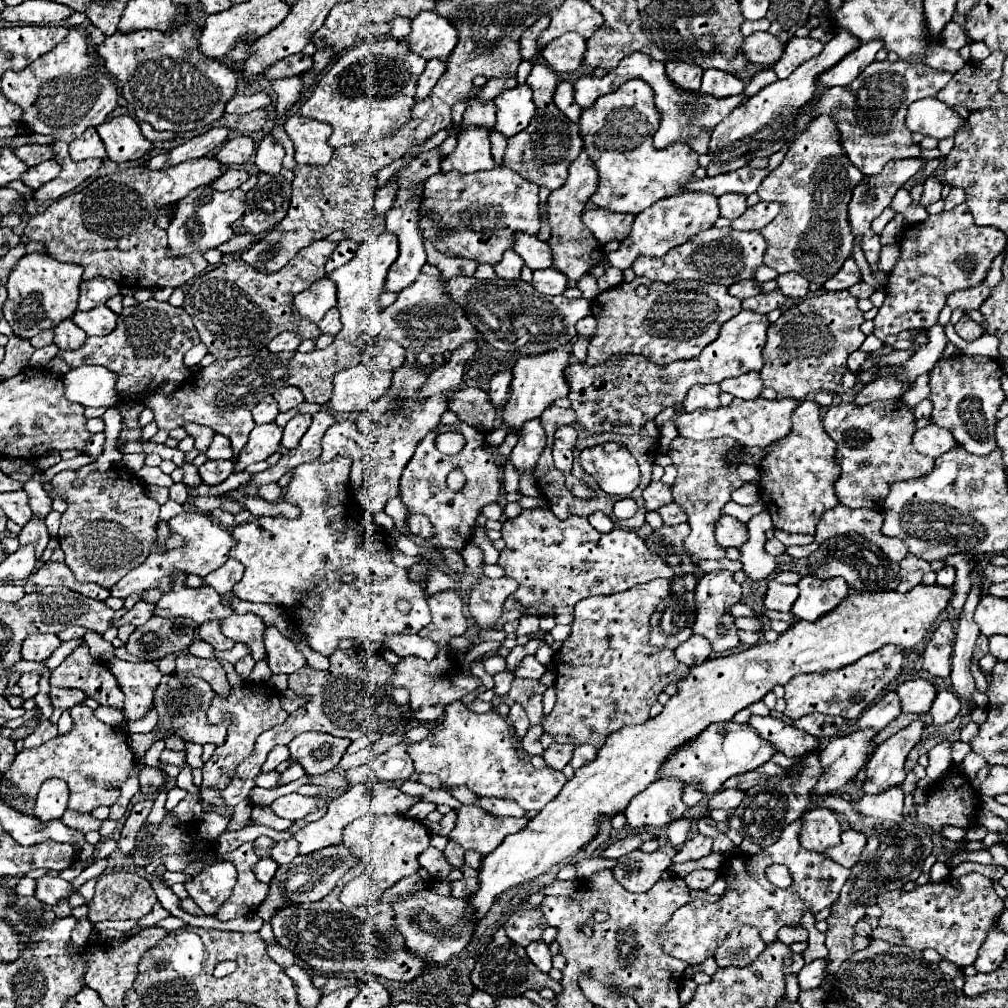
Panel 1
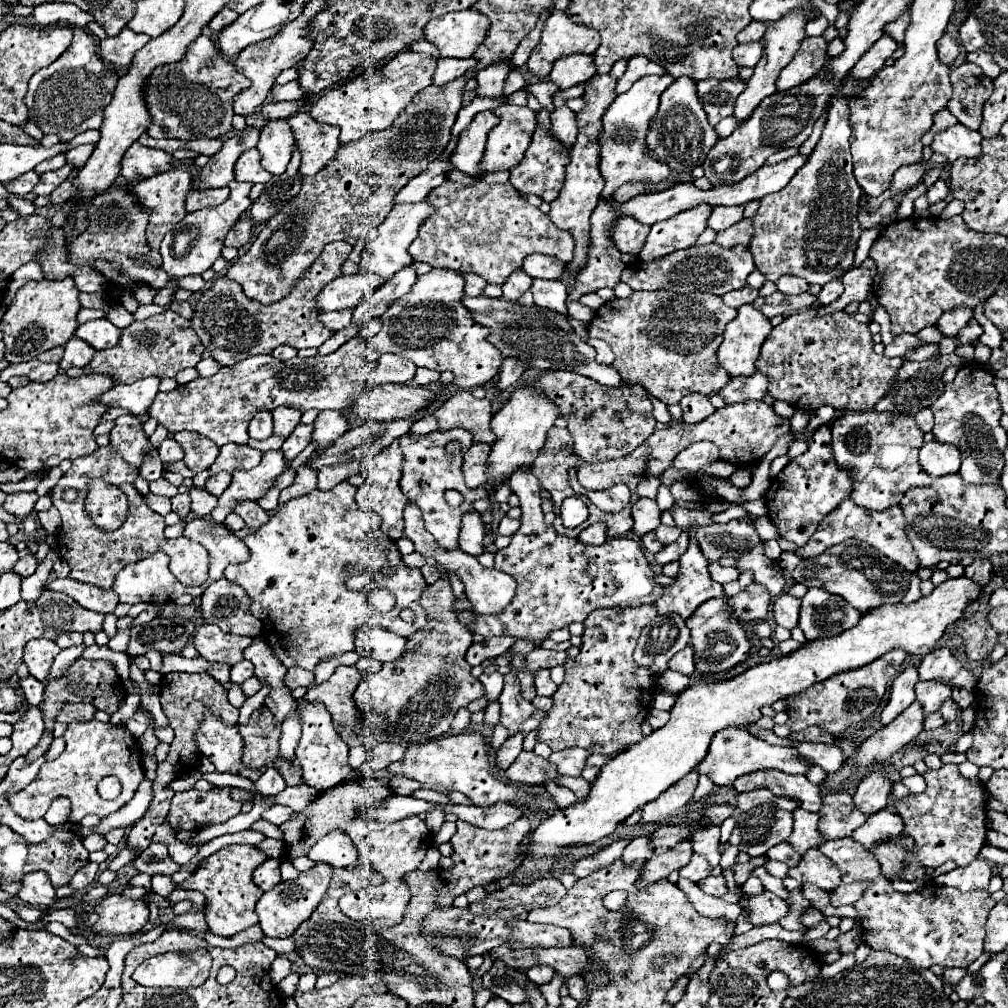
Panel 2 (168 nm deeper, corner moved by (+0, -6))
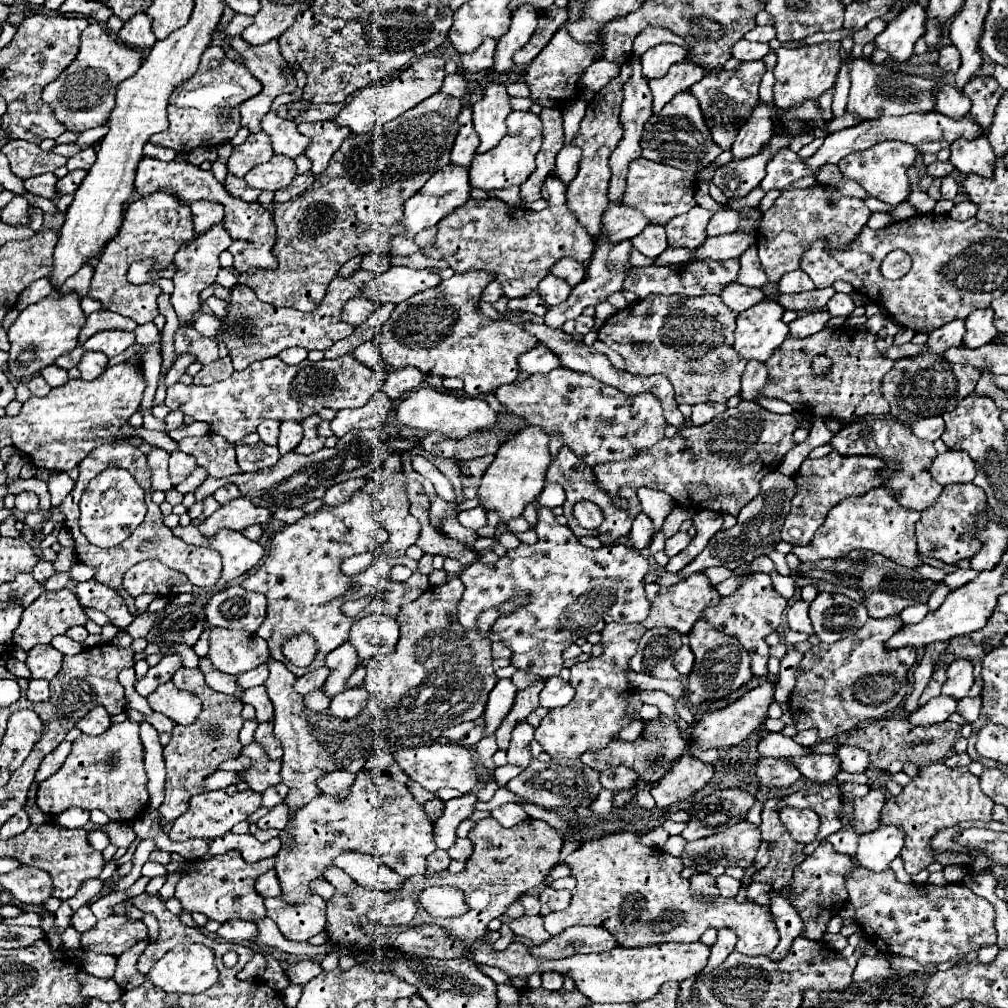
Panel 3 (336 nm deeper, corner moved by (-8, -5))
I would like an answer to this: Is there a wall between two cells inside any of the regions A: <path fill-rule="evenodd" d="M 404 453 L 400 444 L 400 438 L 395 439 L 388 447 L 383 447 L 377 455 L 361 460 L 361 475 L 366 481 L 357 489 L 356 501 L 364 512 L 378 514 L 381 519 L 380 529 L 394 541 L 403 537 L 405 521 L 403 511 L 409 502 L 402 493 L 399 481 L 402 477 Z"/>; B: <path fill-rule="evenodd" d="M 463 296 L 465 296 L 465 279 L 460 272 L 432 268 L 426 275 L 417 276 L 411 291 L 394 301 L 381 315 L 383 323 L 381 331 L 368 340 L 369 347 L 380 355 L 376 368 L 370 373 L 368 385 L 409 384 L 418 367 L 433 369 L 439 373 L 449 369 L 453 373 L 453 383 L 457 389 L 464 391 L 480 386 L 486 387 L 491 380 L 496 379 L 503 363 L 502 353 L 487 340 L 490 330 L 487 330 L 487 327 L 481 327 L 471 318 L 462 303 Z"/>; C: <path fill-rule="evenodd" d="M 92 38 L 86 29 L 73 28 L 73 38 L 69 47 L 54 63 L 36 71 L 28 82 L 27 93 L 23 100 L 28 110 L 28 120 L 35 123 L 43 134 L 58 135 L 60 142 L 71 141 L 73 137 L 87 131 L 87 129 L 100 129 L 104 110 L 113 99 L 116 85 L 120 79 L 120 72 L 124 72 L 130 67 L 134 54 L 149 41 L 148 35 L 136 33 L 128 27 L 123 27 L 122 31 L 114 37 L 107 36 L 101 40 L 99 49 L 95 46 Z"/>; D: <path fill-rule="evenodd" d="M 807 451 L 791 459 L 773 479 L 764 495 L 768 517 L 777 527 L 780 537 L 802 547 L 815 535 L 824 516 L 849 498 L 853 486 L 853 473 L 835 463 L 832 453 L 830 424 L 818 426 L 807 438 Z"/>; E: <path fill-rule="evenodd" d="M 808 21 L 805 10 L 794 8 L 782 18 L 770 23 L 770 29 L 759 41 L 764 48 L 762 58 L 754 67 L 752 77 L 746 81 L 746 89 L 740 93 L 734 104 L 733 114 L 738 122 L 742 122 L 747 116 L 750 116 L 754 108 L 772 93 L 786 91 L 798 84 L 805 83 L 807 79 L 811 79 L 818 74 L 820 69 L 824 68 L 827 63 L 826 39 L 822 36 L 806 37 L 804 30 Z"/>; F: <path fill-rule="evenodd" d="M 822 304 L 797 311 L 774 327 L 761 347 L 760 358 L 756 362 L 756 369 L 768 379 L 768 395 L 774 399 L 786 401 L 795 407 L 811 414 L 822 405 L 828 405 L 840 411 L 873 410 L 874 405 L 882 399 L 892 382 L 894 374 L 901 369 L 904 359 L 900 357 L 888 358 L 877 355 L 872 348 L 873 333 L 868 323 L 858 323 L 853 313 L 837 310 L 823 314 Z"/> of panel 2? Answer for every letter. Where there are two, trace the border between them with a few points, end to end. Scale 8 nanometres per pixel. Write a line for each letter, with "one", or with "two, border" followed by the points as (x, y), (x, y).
A: one
B: two, border (380, 355), (384, 352), (393, 352), (408, 358), (417, 367)
C: two, border (98, 49), (97, 54), (106, 63), (120, 71)
D: one
E: two, border (805, 36), (792, 58), (781, 69), (776, 78), (774, 84), (777, 90)
F: one

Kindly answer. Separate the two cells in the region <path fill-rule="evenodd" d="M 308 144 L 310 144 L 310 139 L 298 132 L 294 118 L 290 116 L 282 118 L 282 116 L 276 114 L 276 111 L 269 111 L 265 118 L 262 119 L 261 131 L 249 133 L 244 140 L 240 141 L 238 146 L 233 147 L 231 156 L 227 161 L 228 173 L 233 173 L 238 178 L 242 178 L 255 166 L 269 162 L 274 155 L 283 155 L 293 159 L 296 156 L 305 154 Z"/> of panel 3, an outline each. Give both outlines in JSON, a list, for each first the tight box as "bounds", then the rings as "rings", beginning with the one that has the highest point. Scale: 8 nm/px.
[{"bounds":[261,111,310,159],"rings":[[[269,111],[262,119],[261,131],[270,136],[275,155],[283,155],[290,159],[305,154],[306,147],[310,144],[310,139],[298,132],[294,118],[282,118],[276,111]]]},{"bounds":[227,132,274,178],"rings":[[[266,132],[249,133],[238,146],[233,147],[227,161],[228,173],[242,178],[255,166],[269,162],[274,155],[270,136]]]}]

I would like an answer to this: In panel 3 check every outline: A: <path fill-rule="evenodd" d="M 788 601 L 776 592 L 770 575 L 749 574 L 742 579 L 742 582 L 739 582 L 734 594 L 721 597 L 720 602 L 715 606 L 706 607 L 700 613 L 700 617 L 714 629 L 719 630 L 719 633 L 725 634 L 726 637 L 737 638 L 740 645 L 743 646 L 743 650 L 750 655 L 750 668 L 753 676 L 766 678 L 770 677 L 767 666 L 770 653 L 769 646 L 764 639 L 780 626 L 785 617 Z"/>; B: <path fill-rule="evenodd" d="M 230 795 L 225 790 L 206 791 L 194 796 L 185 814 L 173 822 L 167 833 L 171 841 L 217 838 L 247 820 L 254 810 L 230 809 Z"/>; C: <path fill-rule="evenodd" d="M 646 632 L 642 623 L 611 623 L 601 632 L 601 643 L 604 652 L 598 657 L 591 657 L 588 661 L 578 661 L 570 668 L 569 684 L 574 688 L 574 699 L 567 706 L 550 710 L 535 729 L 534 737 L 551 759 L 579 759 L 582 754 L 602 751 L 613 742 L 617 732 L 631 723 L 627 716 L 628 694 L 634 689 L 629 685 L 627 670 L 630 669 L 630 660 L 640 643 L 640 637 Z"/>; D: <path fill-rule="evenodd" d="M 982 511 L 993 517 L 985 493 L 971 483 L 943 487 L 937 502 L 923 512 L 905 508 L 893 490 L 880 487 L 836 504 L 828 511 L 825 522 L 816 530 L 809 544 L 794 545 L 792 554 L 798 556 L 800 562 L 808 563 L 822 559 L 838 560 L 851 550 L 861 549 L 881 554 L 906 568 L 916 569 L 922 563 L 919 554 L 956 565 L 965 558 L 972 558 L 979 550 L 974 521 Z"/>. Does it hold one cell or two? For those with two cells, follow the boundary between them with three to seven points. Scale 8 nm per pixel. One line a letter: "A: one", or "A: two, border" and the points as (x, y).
A: one
B: one
C: one
D: two, border (921, 512), (920, 518), (914, 525), (916, 549), (919, 553)

